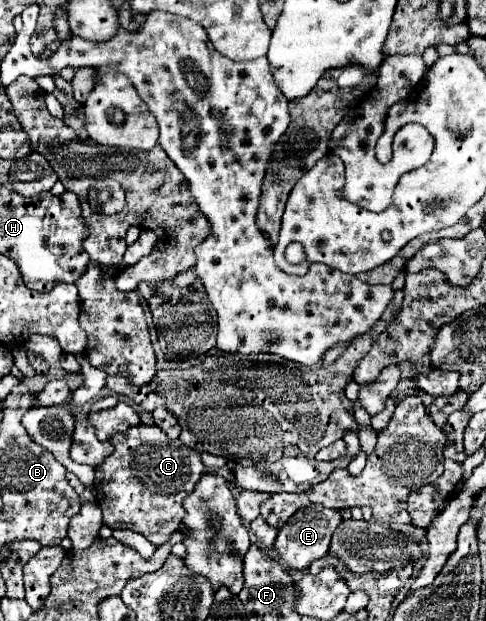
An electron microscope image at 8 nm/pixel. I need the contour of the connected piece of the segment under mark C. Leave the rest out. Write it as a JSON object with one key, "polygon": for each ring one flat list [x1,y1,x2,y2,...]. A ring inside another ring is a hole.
{"polygon":[[137,424,135,428,127,428,127,432,119,432,119,436,111,436,109,442,115,446,115,450,101,462,101,466,95,468,95,484,93,484,97,492,97,504,103,510,103,522,113,530,127,528,139,532,151,544,161,546,181,526,185,516,185,508,181,502,197,484,199,476,207,472,207,468,203,466,195,450,181,444,181,440,169,440,167,434,157,426]]}

